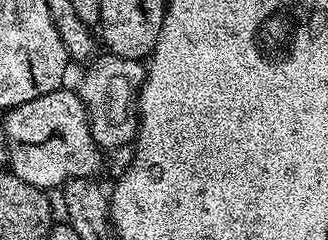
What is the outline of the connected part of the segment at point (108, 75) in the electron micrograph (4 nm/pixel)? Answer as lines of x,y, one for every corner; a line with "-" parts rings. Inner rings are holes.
113,55
105,56
102,58
99,56
89,66
91,69
83,75
82,82
76,85
76,92
86,108
92,139
98,144
99,149
109,151
109,149
122,149
125,145
127,148
138,136
136,98
146,78
146,65
142,61

